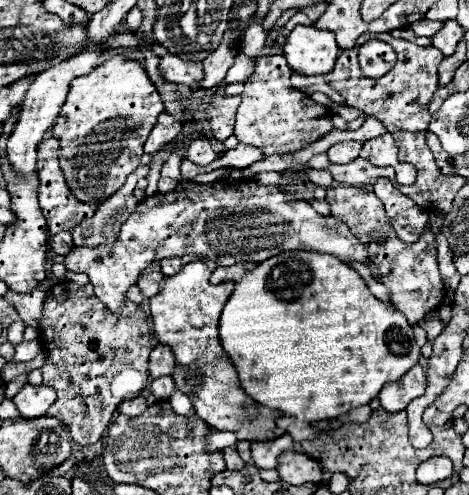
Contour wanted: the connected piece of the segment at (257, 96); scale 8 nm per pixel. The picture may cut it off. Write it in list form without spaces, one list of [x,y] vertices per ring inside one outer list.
[[[282,54],[254,58],[254,72],[244,82],[242,104],[236,112],[234,136],[242,144],[256,146],[264,156],[286,156],[320,140],[334,130],[332,112],[314,102],[308,94],[291,88],[288,81],[293,71]]]

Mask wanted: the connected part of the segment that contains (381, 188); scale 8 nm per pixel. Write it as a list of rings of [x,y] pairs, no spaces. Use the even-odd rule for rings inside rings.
[[[378,178],[372,190],[384,202],[386,216],[396,236],[402,242],[416,242],[420,232],[428,224],[428,212],[424,212],[424,208],[420,208],[416,202],[408,200],[408,196],[402,194],[386,178]]]

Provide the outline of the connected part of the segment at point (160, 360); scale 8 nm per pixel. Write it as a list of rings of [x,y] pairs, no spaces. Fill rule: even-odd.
[[[156,344],[150,354],[150,374],[152,378],[166,376],[174,372],[174,356],[172,350],[164,344]]]

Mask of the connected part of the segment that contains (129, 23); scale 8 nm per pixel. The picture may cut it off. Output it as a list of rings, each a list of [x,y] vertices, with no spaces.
[[[132,8],[130,12],[128,12],[128,16],[126,16],[126,28],[130,30],[130,32],[136,32],[138,30],[138,26],[140,26],[140,22],[142,22],[142,14],[140,14],[140,8]]]

